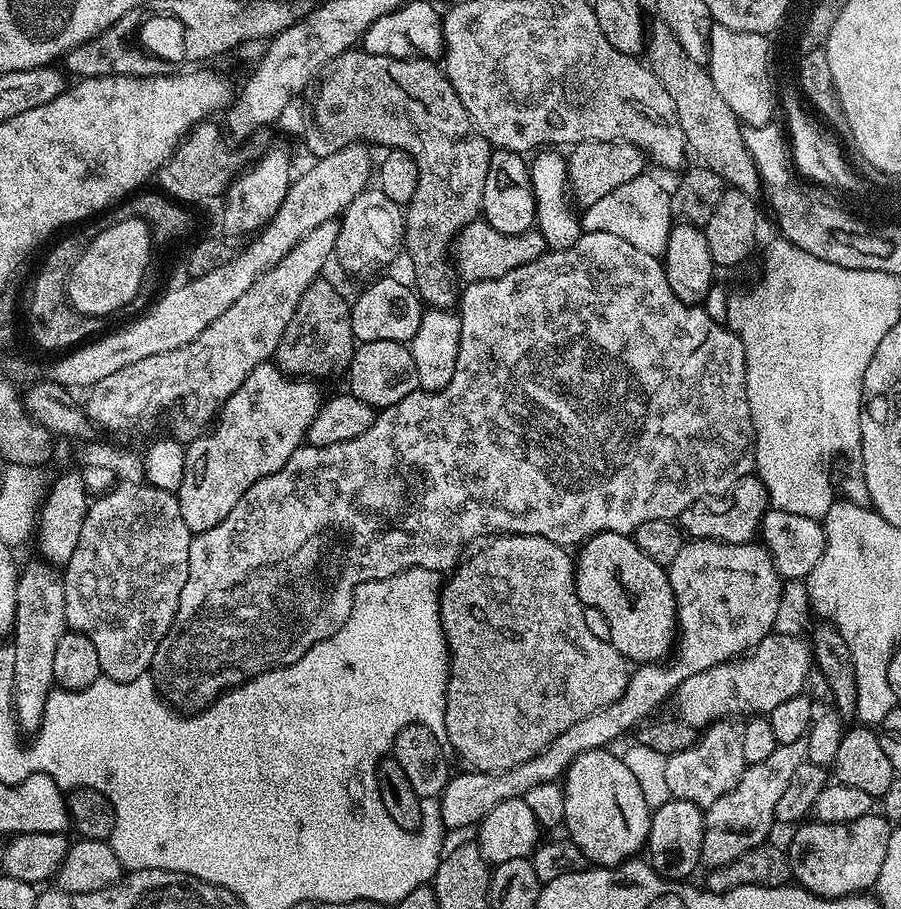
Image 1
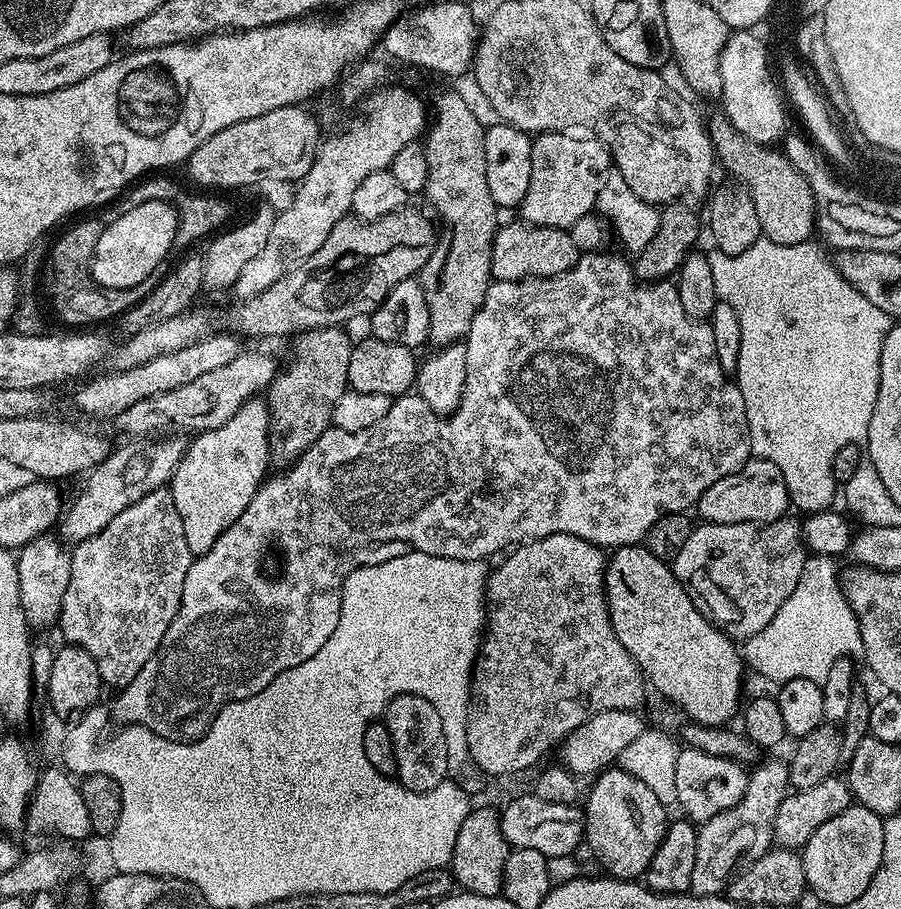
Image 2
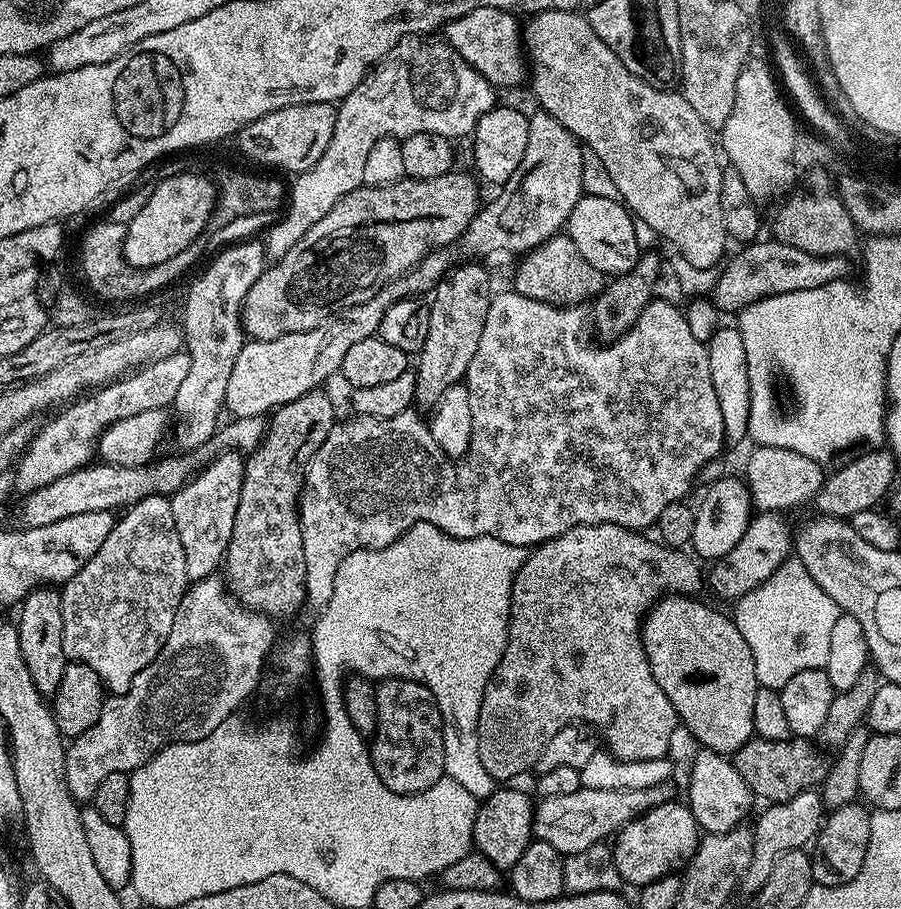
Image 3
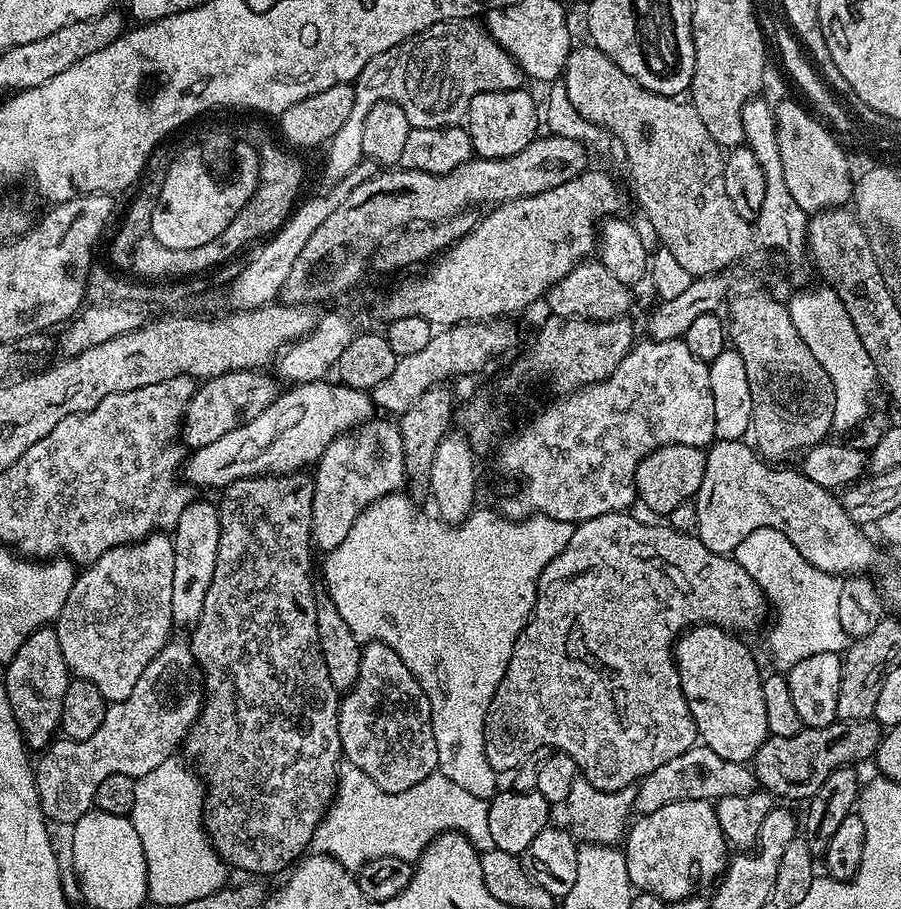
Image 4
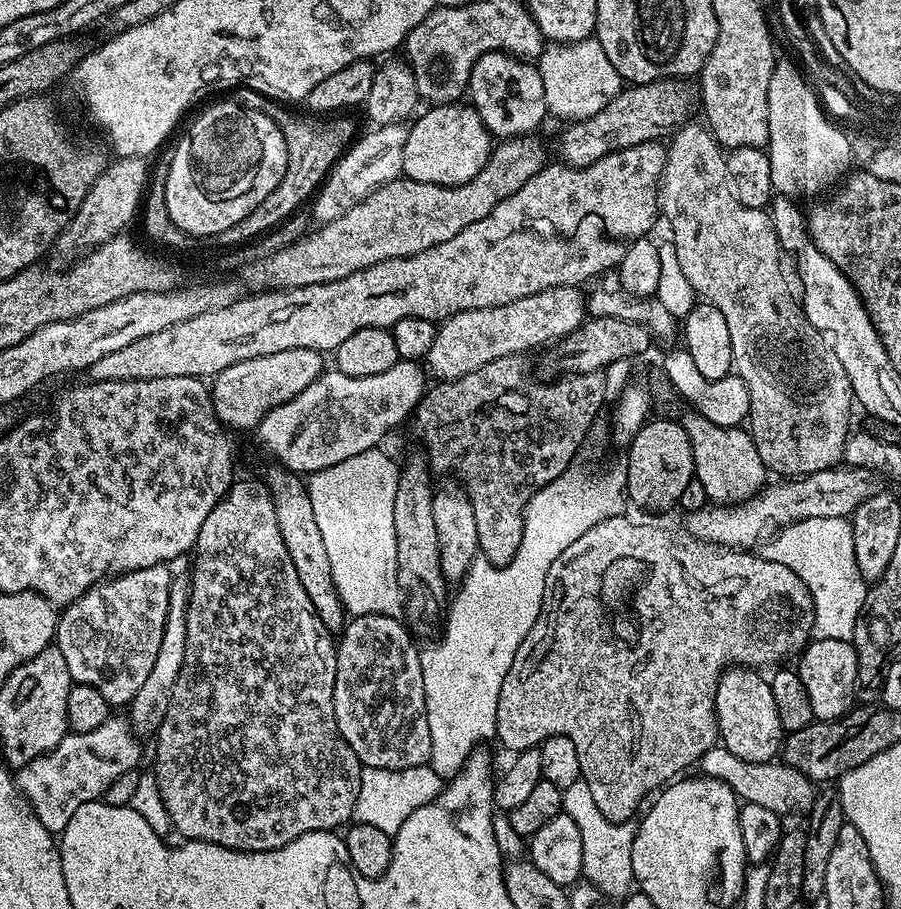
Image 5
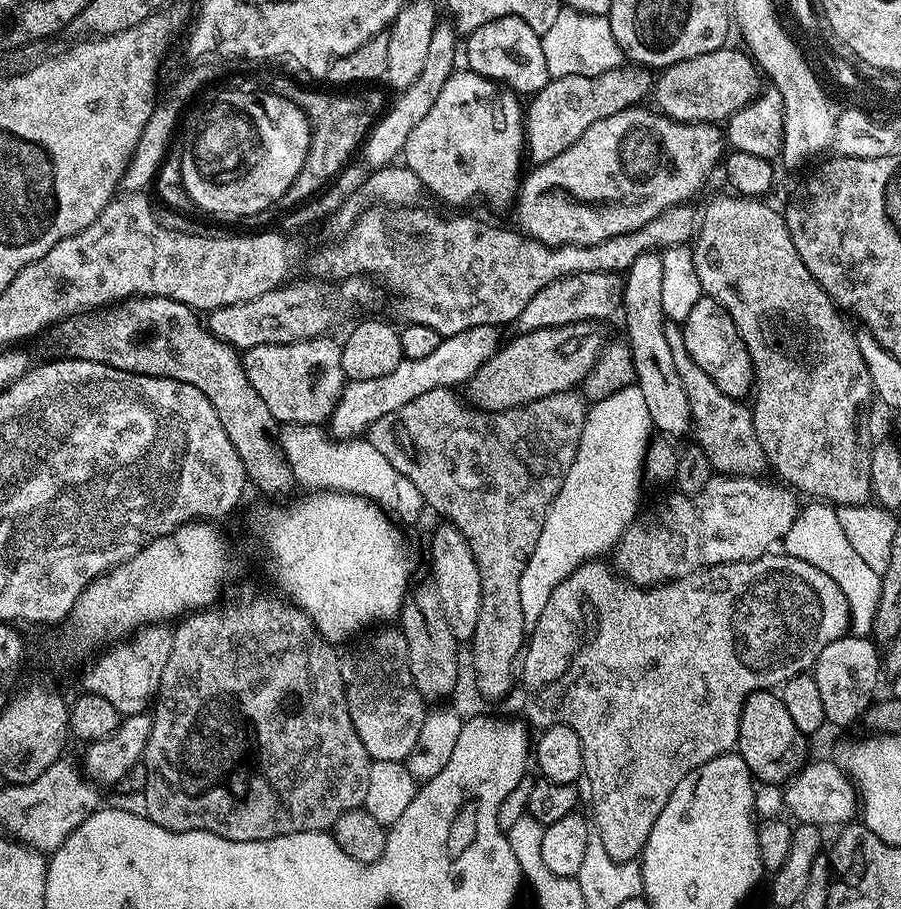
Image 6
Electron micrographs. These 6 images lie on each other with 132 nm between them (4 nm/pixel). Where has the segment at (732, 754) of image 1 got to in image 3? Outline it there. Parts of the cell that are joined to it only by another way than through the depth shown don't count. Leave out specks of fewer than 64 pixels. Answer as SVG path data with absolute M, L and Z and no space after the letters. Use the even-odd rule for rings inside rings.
M701 747L700 753L692 760L692 769L688 772L688 797L686 803L694 814L696 824L705 833L725 832L741 827L748 815L751 817L754 797L750 786L742 782L742 774L734 770L727 755L712 752Z

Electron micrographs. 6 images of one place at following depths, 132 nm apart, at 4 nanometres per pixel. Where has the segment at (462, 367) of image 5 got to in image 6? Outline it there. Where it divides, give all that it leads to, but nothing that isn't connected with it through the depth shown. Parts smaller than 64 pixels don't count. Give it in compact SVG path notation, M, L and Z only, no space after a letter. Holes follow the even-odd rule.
M579 272L563 276L550 282L534 298L530 298L520 317L514 321L520 332L532 332L535 328L553 328L566 326L579 320L604 322L607 316L621 311L624 299L624 281L615 272Z

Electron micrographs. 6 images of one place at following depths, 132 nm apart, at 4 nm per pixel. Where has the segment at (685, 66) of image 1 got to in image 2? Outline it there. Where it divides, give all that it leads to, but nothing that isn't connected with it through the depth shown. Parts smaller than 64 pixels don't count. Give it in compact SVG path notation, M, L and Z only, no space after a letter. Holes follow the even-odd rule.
M717 114L711 121L707 121L708 137L712 140L712 150L717 161L724 163L724 168L729 172L733 181L739 182L748 191L750 198L754 198L754 211L758 213L758 222L763 239L779 244L807 244L813 239L816 232L816 203L814 194L810 190L810 182L802 178L798 170L794 170L791 162L784 157L783 151L773 150L769 145L759 144L734 130L728 117Z

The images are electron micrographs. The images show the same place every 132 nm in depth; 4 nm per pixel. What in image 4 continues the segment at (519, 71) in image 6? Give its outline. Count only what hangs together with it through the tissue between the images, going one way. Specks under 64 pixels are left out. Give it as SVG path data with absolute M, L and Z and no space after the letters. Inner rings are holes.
M523 87L511 88L508 92L483 92L474 94L468 103L468 115L466 117L466 127L470 134L472 151L481 160L490 158L510 158L510 154L518 154L518 150L526 150L530 142L535 140L538 129L542 124L542 112L536 109L536 100L530 93L524 92Z

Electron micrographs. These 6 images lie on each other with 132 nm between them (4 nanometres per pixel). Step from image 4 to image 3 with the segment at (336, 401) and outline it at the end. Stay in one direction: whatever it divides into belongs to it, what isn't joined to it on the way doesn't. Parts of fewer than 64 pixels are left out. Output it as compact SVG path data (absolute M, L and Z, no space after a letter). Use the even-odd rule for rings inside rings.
M238 416L229 421L229 424L225 428L223 425L207 444L201 444L199 448L191 449L187 454L180 454L184 456L170 456L166 460L157 459L155 463L149 462L137 468L94 462L46 486L35 488L21 499L24 500L20 504L20 516L24 519L21 520L23 527L50 526L50 522L62 522L62 518L70 518L74 514L106 512L120 507L123 509L125 506L137 504L142 498L154 495L171 497L189 481L193 473L204 468L217 454L229 450L248 454L264 439L266 431L264 416L250 418Z

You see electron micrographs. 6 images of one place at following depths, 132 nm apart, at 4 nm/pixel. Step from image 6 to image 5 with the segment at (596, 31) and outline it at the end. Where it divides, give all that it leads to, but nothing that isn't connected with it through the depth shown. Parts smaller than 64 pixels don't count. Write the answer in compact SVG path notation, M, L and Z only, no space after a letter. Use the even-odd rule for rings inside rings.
M595 38L579 40L573 44L549 43L540 54L538 67L542 74L542 90L546 90L546 106L549 113L553 117L561 116L564 122L585 120L598 114L598 110L602 110L609 104L620 93L622 87L618 70L610 66L610 58L606 58L606 50L602 50L602 46Z

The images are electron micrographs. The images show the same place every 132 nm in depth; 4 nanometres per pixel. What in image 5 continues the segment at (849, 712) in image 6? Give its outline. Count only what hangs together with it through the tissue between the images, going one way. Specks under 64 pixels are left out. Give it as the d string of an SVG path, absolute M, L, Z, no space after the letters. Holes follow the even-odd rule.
M826 638L813 639L799 653L798 671L802 678L802 686L806 686L806 694L810 694L810 710L817 721L827 722L847 716L856 700L856 683L858 682L858 654L851 640Z

